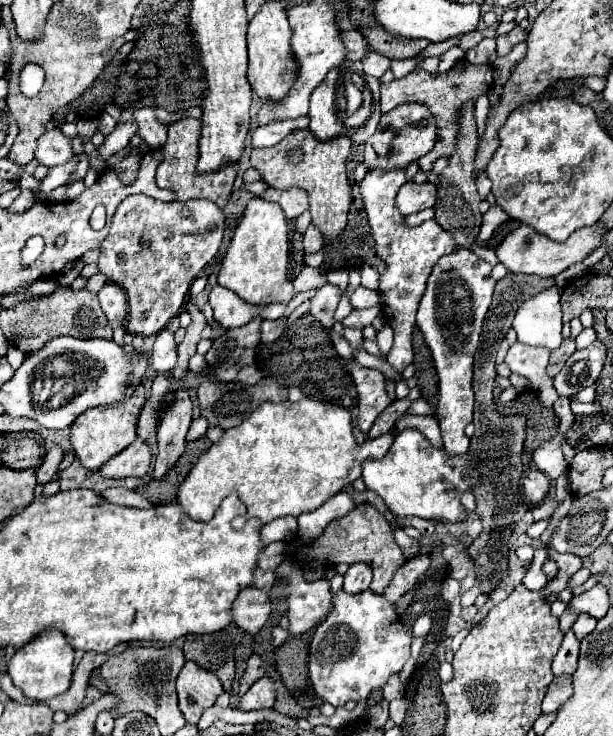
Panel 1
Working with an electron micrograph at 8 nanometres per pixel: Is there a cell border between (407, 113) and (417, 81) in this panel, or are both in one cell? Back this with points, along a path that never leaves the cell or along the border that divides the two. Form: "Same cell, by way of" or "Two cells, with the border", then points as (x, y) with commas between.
Two cells, with the border (381, 113), (390, 112), (396, 106), (401, 106), (408, 102), (423, 104), (430, 110), (436, 123), (437, 140), (432, 150), (418, 160)

